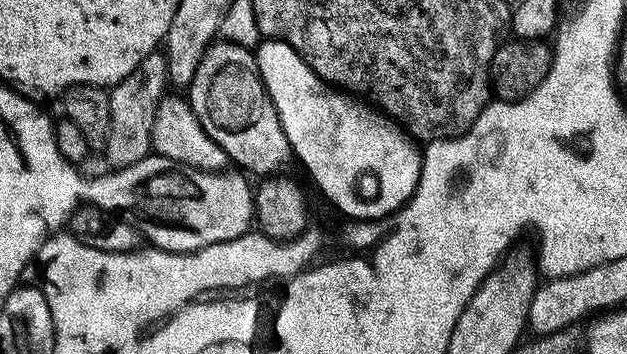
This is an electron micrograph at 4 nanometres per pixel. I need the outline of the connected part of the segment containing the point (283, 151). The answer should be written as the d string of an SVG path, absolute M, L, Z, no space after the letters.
M210 43L193 74L189 93L197 122L201 122L205 134L225 150L232 165L252 177L266 178L282 173L286 169L283 167L292 163L291 143L279 121L279 111L269 98L252 49L233 43Z

